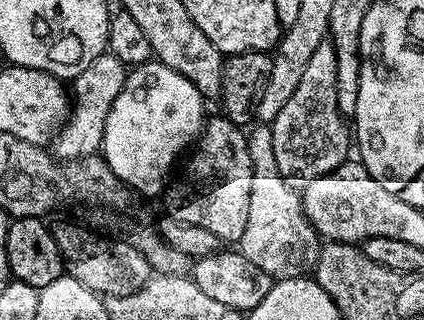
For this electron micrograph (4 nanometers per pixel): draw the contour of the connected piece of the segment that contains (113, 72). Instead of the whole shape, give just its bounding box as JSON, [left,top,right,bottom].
[52,51,128,162]

